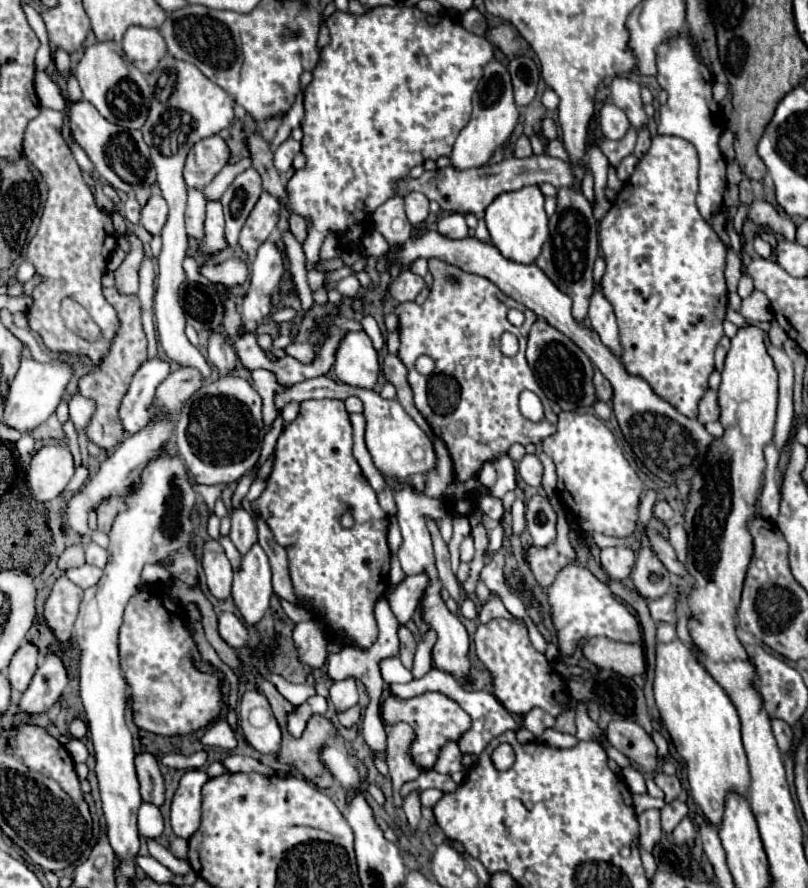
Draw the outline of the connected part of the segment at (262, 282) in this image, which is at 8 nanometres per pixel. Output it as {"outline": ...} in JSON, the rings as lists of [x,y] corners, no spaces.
{"outline":[[[266,240],[258,248],[258,256],[252,264],[252,280],[242,304],[236,308],[242,316],[240,334],[254,334],[262,320],[272,312],[272,296],[282,282],[284,254],[276,242]]]}

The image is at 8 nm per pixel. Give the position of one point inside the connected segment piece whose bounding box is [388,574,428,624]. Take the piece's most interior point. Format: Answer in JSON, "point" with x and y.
{"point":[403,600]}

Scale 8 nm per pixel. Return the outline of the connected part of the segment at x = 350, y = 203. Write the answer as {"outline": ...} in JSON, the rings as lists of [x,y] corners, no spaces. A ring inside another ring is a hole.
{"outline":[[[380,6],[380,8],[372,8],[368,14],[364,16],[352,16],[348,12],[334,12],[332,16],[328,16],[326,26],[330,30],[330,44],[322,48],[320,52],[320,62],[314,68],[314,80],[312,84],[306,88],[304,92],[304,108],[306,108],[306,116],[302,122],[302,130],[304,130],[304,138],[302,138],[302,152],[306,156],[306,166],[302,170],[296,170],[296,174],[292,176],[292,180],[286,184],[288,190],[288,206],[298,212],[300,216],[310,218],[312,228],[308,230],[308,238],[304,242],[304,252],[306,252],[306,268],[312,270],[314,264],[318,262],[318,252],[320,246],[326,238],[326,234],[332,230],[336,234],[340,234],[340,242],[344,246],[358,246],[362,236],[368,232],[370,228],[370,216],[374,212],[374,208],[378,208],[382,202],[386,202],[388,198],[394,196],[394,180],[406,176],[412,168],[414,168],[414,152],[420,154],[424,160],[426,158],[440,158],[440,156],[450,156],[452,154],[452,146],[454,140],[458,136],[458,132],[468,124],[470,120],[470,112],[472,112],[472,94],[478,86],[478,80],[482,78],[482,68],[492,60],[494,52],[492,52],[492,44],[482,38],[476,36],[468,30],[464,30],[460,26],[458,20],[452,18],[442,18],[440,16],[430,16],[420,12],[418,8],[408,8],[408,6]]]}

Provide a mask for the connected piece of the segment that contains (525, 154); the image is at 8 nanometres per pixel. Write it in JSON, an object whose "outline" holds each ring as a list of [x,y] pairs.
{"outline":[[[520,136],[516,140],[516,148],[514,148],[514,154],[518,158],[530,158],[532,156],[532,148],[530,148],[530,140],[526,136]]]}

